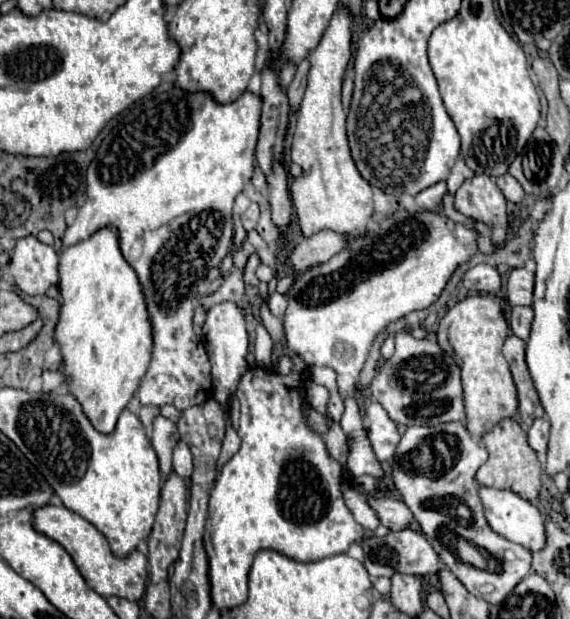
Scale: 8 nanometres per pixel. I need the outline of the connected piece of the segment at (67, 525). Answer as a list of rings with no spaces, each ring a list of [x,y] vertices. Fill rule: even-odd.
[[[48,503],[44,507],[34,509],[32,525],[36,531],[40,531],[48,539],[60,543],[68,551],[68,555],[76,563],[78,571],[86,579],[88,587],[92,587],[98,595],[102,595],[102,597],[116,595],[116,597],[124,597],[128,601],[138,601],[144,595],[146,579],[148,579],[148,569],[146,569],[148,559],[140,551],[134,551],[132,555],[128,555],[124,559],[114,557],[108,547],[106,537],[92,523],[82,519],[78,513],[66,509],[64,505]]]

